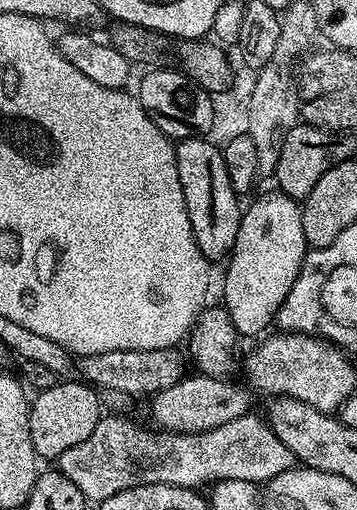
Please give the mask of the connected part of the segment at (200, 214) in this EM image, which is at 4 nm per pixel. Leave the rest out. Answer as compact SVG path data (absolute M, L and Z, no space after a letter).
M207 137L179 139L175 143L176 167L182 196L186 196L190 224L194 228L194 240L202 256L206 256L209 263L216 264L223 263L232 253L240 227L242 205L236 189L230 184L230 176L226 176L223 149L208 141L212 140Z

